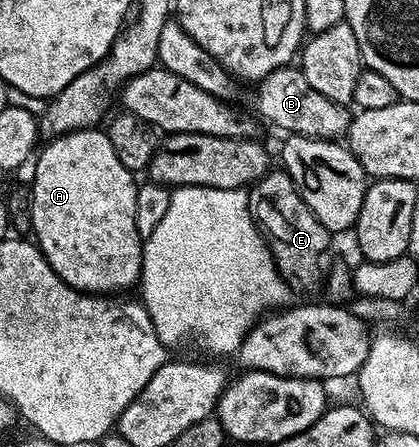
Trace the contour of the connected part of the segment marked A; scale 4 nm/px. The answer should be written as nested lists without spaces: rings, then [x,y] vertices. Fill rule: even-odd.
[[[102,129],[73,131],[51,138],[47,143],[50,144],[37,152],[33,164],[34,187],[29,188],[30,225],[38,250],[50,262],[55,273],[77,291],[129,292],[126,290],[142,278],[144,246],[144,240],[139,237],[136,229],[136,193],[139,184],[134,183],[135,172],[120,165],[120,157],[116,157],[112,141],[108,141]]]

